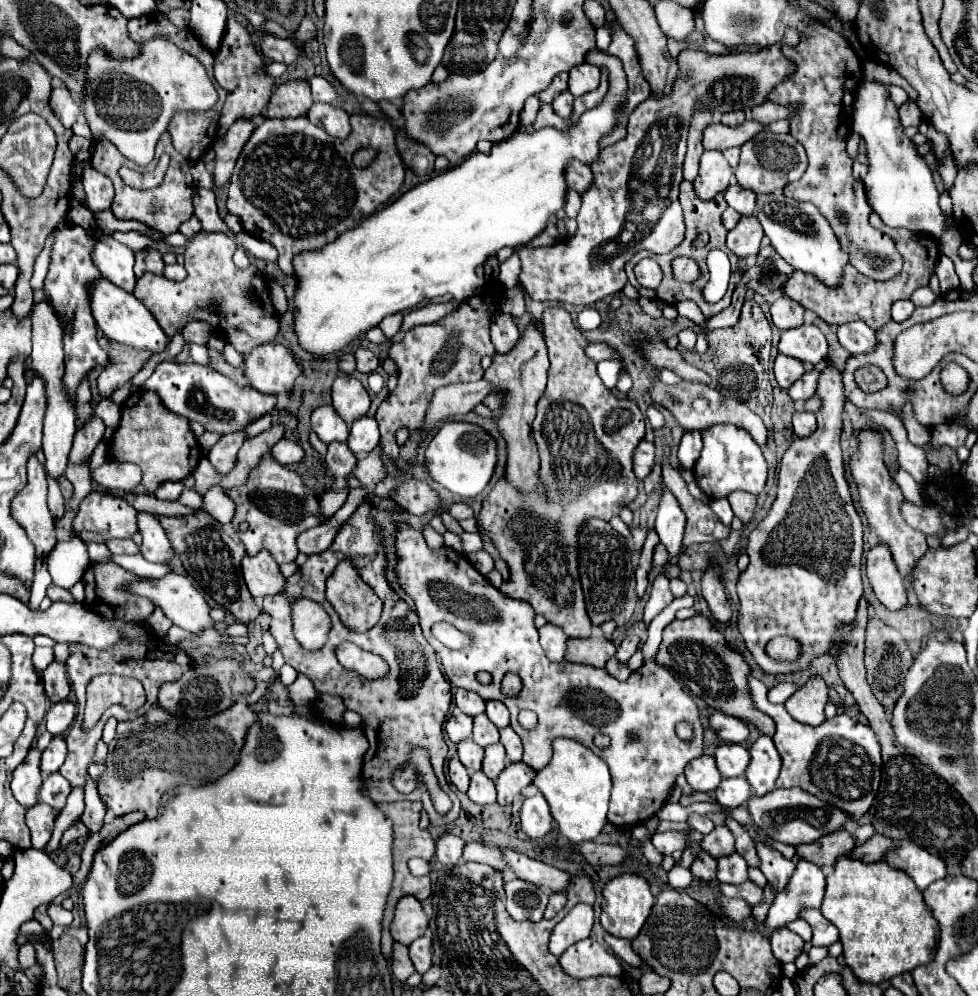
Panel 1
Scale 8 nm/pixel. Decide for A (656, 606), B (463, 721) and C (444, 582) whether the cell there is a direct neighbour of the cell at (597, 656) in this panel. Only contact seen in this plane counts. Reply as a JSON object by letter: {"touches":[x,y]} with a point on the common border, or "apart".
{"A":"apart","B":"apart","C":{"touches":[584,664]}}

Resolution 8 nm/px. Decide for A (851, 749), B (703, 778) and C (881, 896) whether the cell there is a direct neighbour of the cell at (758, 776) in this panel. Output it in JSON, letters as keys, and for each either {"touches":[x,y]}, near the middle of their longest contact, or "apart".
{"A":{"touches":[780,761]},"B":"apart","C":"apart"}

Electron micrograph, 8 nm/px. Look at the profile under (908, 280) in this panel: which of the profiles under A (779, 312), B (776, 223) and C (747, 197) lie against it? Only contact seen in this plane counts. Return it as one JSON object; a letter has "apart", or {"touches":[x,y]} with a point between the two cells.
{"A":{"touches":[794,300]},"B":{"touches":[820,282]},"C":"apart"}

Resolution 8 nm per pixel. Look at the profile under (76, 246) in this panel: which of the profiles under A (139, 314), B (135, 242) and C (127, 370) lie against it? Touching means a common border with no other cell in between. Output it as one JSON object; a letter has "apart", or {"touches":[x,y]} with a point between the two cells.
{"A":{"touches":[88,301]},"B":"apart","C":{"touches":[108,358]}}

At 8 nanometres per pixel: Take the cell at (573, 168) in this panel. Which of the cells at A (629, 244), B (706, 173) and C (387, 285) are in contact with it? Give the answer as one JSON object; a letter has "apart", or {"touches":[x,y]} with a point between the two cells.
{"A":{"touches":[592,179]},"B":"apart","C":{"touches":[566,165]}}

